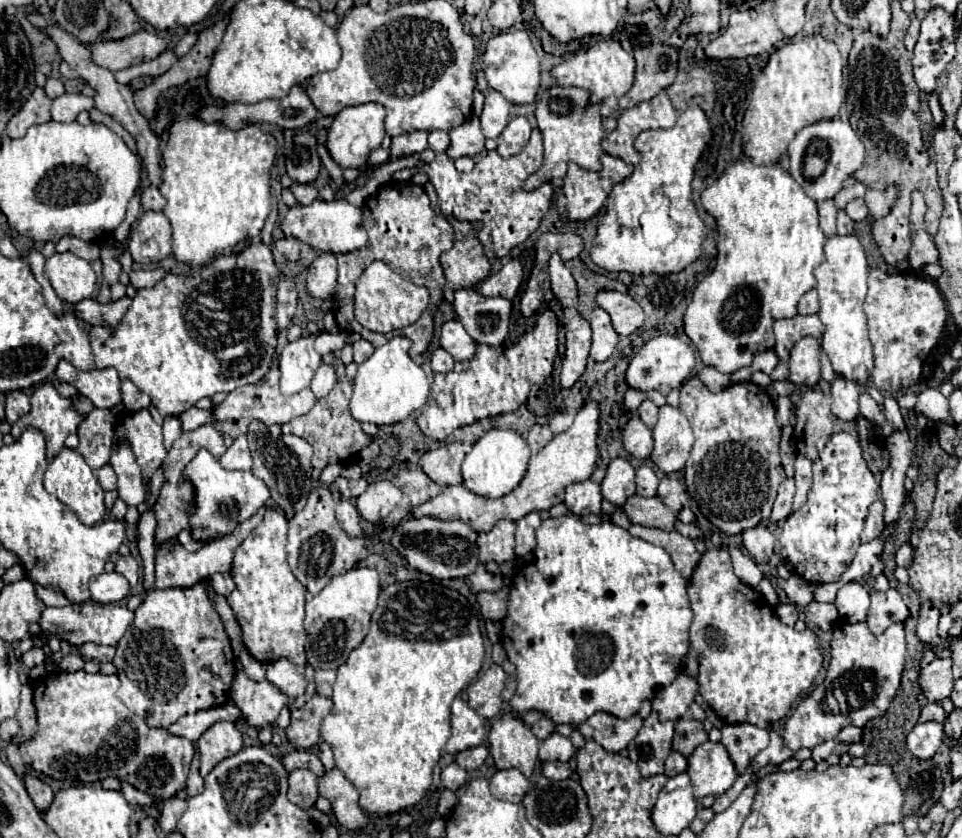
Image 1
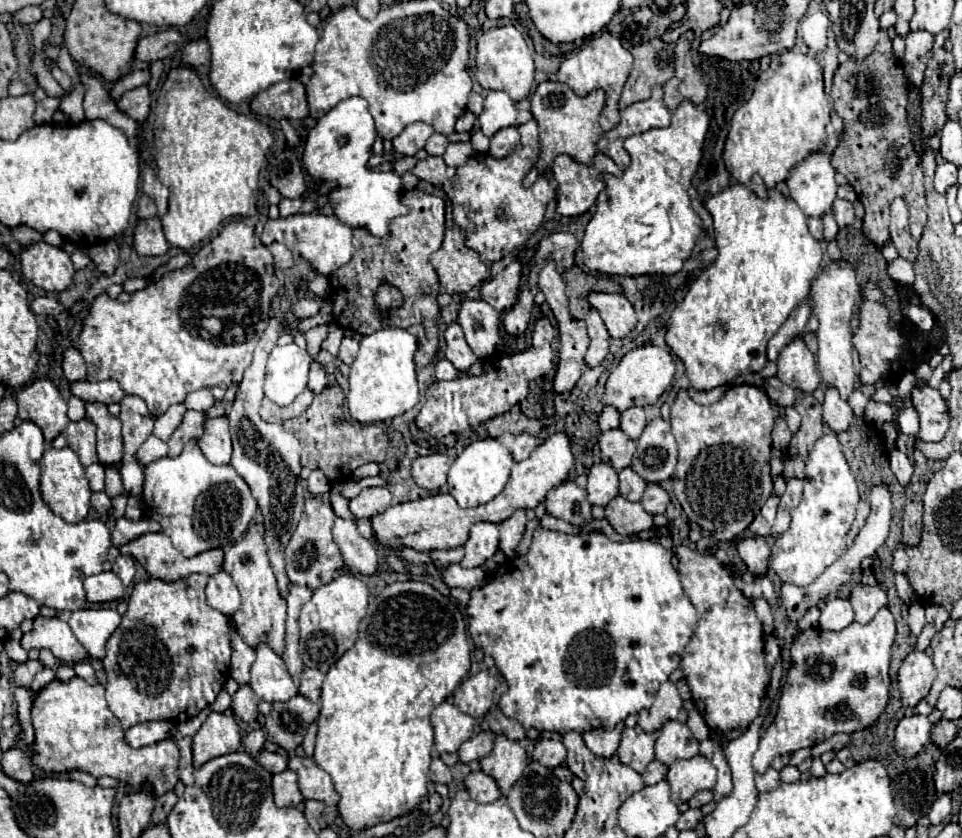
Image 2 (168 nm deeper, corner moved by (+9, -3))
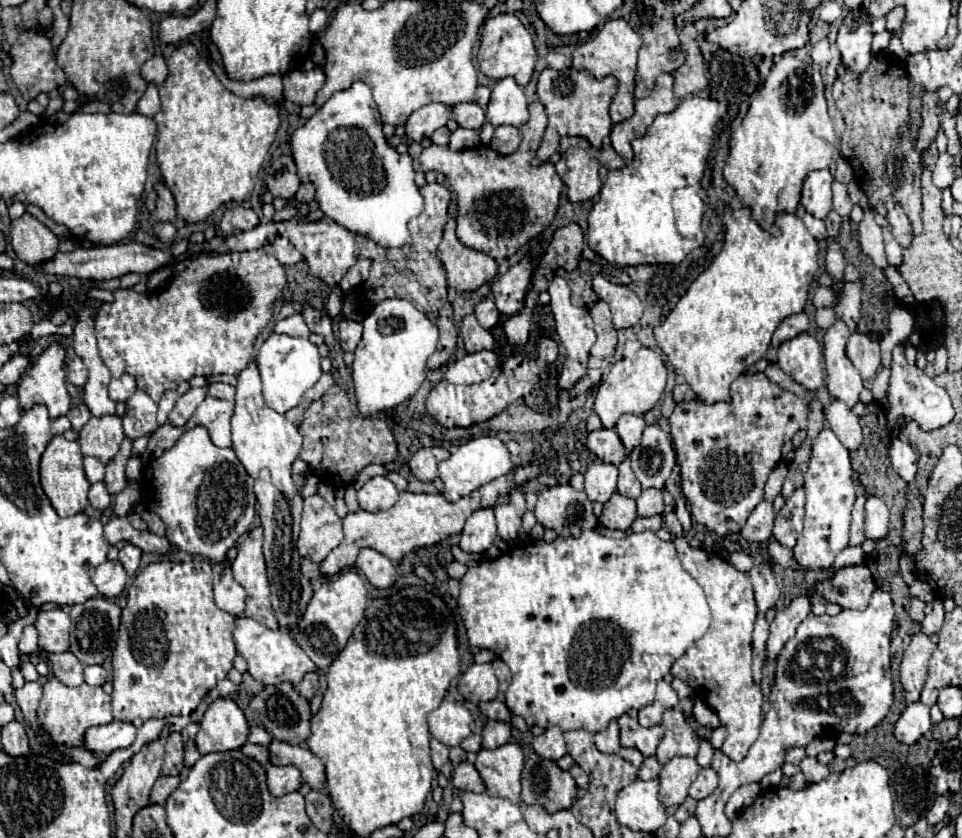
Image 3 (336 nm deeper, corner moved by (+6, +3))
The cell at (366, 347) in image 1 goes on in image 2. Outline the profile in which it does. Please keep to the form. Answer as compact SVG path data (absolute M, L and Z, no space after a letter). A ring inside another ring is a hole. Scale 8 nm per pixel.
M344 336L342 344L340 344L338 358L340 358L344 364L352 364L354 358L356 358L356 352L358 352L358 340L352 338L352 336Z

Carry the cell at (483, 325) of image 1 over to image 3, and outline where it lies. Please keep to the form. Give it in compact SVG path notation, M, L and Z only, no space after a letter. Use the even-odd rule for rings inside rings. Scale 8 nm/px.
M483 298L477 306L475 306L475 312L473 312L479 320L479 324L485 328L485 330L491 330L497 320L499 320L499 310L495 306L495 302L491 298Z

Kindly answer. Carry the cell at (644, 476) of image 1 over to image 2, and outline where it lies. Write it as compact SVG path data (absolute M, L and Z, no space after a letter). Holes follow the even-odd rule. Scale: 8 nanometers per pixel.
M624 468L620 472L620 496L624 496L630 502L640 502L642 494L644 494L646 482L640 480L640 476L636 476L636 472L632 472L632 468Z

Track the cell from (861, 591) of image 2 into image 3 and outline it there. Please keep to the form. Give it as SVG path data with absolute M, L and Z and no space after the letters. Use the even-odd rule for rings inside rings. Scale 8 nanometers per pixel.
M847 566L837 570L831 580L817 584L817 590L827 602L837 602L851 610L865 610L877 586L867 566Z

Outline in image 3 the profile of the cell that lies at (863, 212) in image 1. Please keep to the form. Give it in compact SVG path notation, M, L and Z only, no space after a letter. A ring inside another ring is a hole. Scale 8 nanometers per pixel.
M833 182L833 210L847 218L851 214L851 208L853 208L853 202L849 198L849 192L847 192L847 186L841 184L841 182Z

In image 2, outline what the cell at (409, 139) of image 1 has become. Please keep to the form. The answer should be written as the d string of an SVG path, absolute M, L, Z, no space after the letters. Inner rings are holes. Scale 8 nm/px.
M414 122L408 124L394 140L394 150L404 154L404 156L414 156L420 148L424 148L426 140L434 134L434 128L426 122Z

